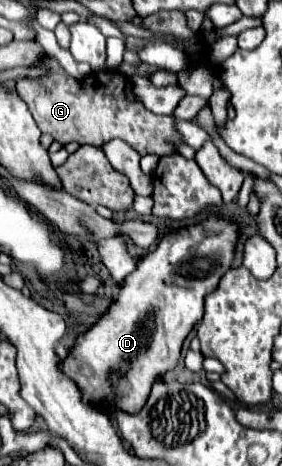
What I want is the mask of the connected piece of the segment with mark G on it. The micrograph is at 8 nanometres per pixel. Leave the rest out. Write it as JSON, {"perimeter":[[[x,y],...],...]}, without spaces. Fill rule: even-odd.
{"perimeter":[[[45,57],[51,67],[51,73],[43,79],[19,79],[17,93],[29,105],[33,119],[41,133],[51,135],[61,145],[77,141],[79,145],[97,145],[101,147],[109,139],[123,139],[137,153],[157,153],[173,155],[177,153],[177,143],[181,141],[179,131],[175,129],[173,117],[157,117],[149,113],[141,103],[135,101],[131,83],[127,77],[103,71],[91,73],[85,81],[69,77],[53,57]]]}

